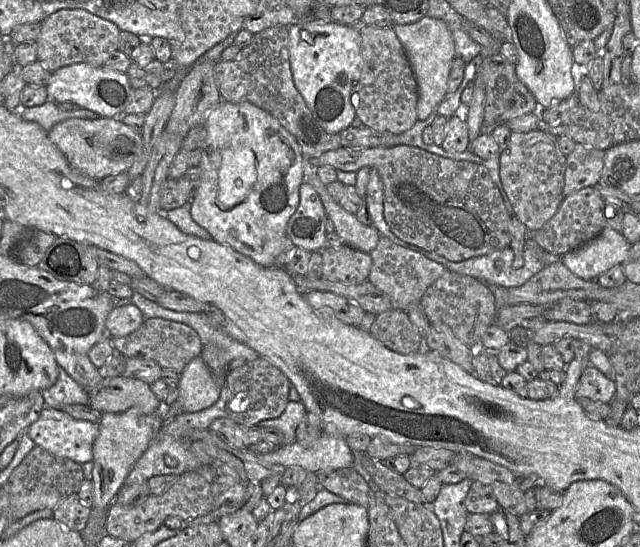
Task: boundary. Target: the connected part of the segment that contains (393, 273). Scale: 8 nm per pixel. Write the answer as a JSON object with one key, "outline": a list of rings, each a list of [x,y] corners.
{"outline":[[[380,236],[376,247],[369,254],[372,265],[367,280],[389,297],[394,309],[406,311],[409,304],[419,302],[427,288],[448,271],[440,263],[399,246],[385,236]]]}

